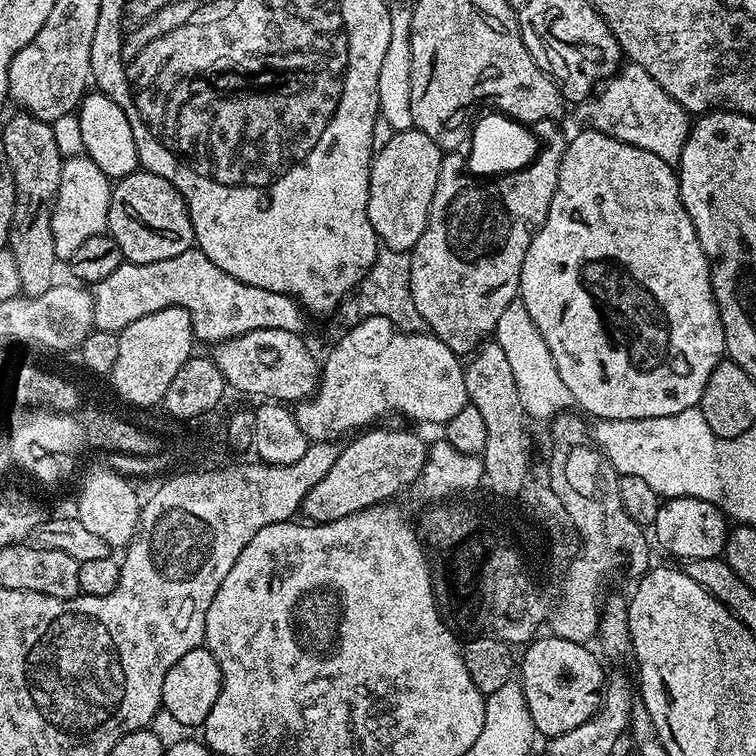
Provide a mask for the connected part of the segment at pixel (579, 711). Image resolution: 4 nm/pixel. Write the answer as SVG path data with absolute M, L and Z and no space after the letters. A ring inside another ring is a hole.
M551 634L544 635L523 649L524 657L518 660L518 679L524 688L526 706L537 733L551 738L574 730L574 726L582 726L582 722L596 713L606 687L606 672L600 669L597 653L592 653L591 647L566 642L566 638Z

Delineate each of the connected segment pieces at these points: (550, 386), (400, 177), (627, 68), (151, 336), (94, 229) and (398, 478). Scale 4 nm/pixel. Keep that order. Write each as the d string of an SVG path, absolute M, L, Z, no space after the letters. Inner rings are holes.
M518 298L506 306L506 311L501 314L496 323L494 339L502 351L506 353L506 359L510 361L510 370L514 370L514 382L518 382L518 398L522 398L522 406L529 417L536 420L551 421L552 417L565 411L573 403L570 390L566 390L566 382L562 382L562 374L554 366L554 354L550 354L550 346L542 338L538 326L534 326L534 318L530 318L530 310L526 310L524 303Z
M415 126L404 132L394 132L390 142L374 152L370 182L368 183L368 217L370 226L374 226L377 241L383 247L394 251L411 253L413 246L422 238L428 225L430 202L438 186L438 174L445 160L445 153L426 134L422 134Z
M625 63L615 74L603 81L602 87L587 100L575 105L576 116L585 129L601 132L610 138L618 138L627 144L650 150L667 164L679 161L690 127L690 113L662 90L642 66Z
M184 308L158 310L158 314L146 314L138 322L130 322L118 333L118 362L110 373L112 388L128 404L137 404L148 408L151 404L159 405L163 401L166 389L178 370L194 354L194 333L192 319Z
M69 156L62 166L62 178L58 182L58 194L52 207L52 233L57 261L71 261L74 250L86 242L86 238L103 236L108 230L108 211L112 197L113 181L108 179L89 156Z
M384 426L361 431L352 438L357 440L349 439L349 444L340 448L334 466L330 466L330 474L326 474L326 478L322 478L322 482L318 482L306 494L302 512L308 515L305 517L309 521L328 524L332 520L361 512L363 508L373 508L376 504L396 498L403 488L411 489L420 479L428 460L429 445L412 432L380 427Z

